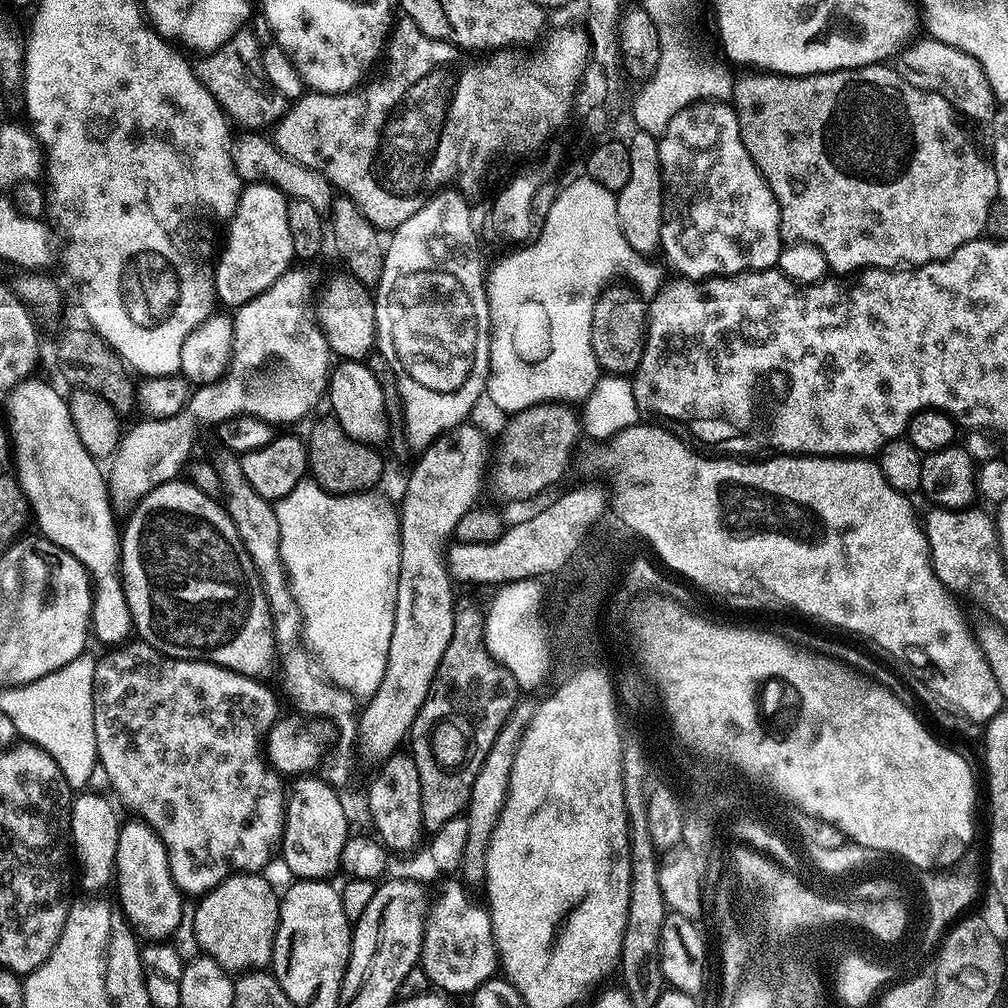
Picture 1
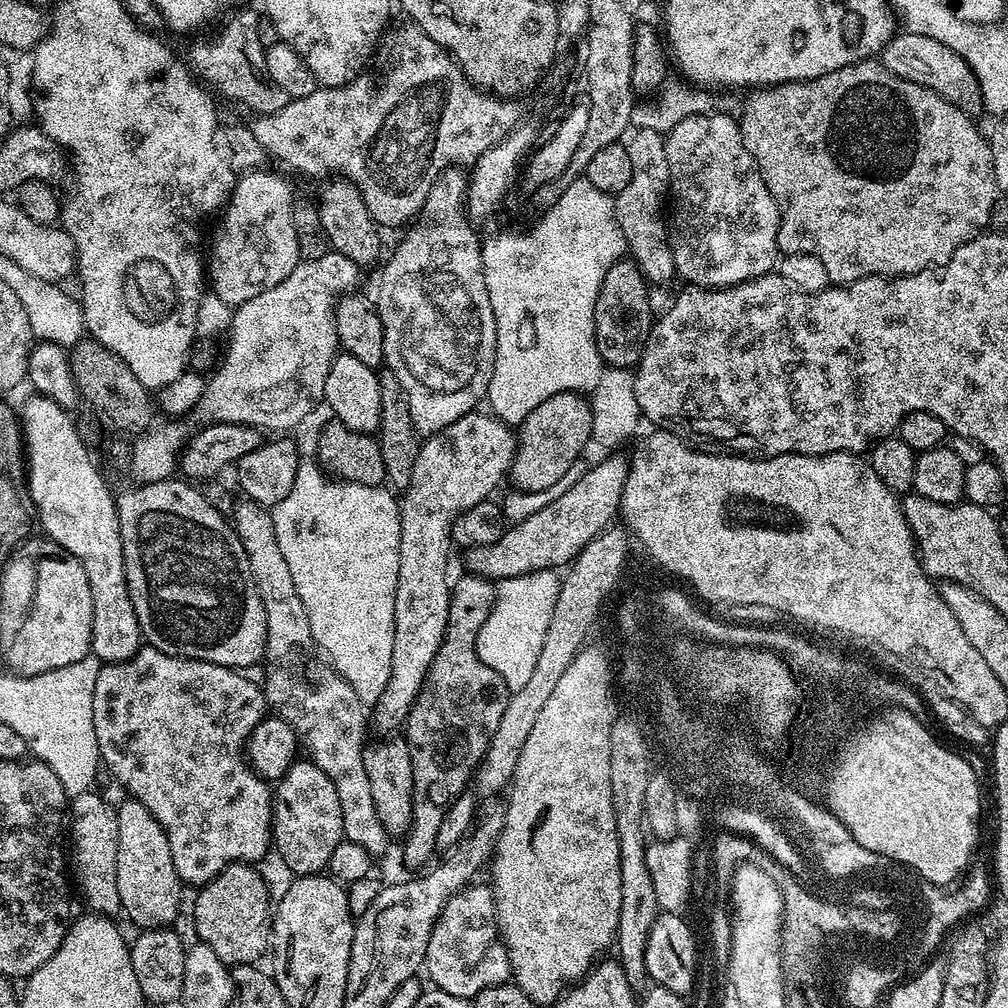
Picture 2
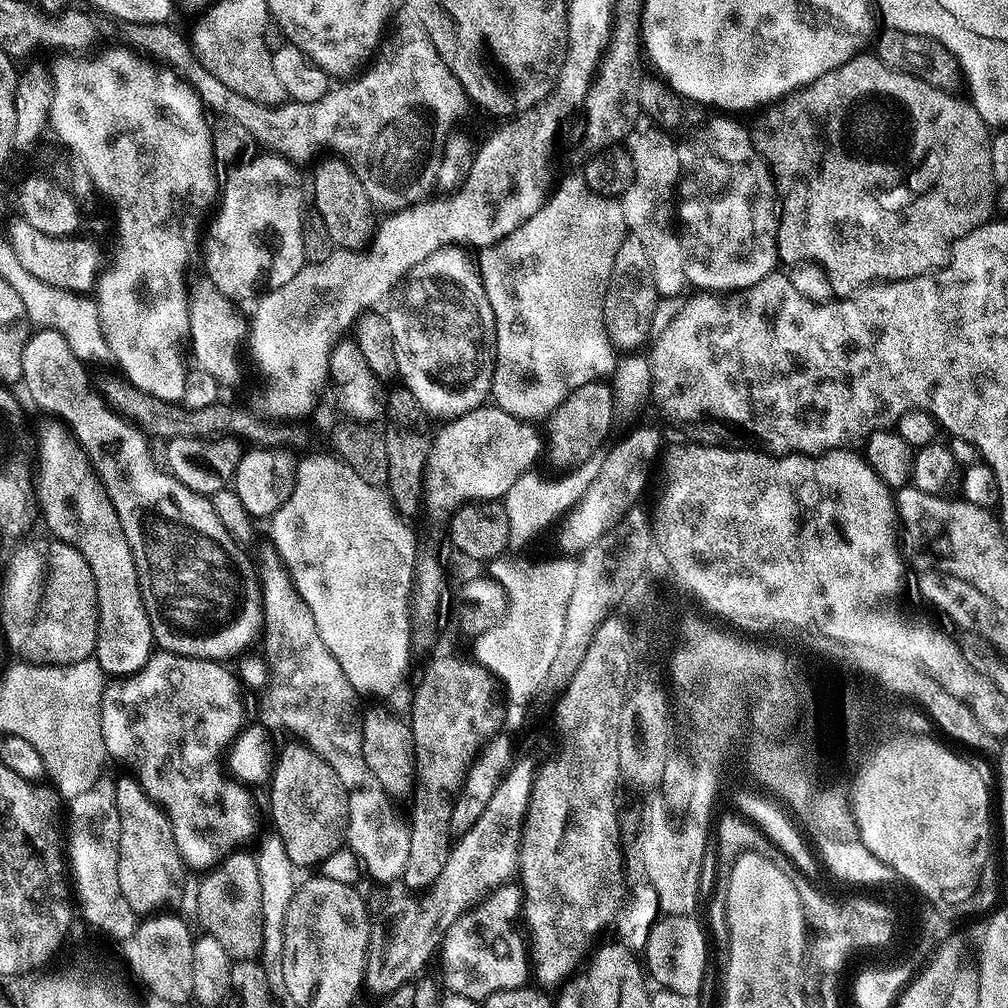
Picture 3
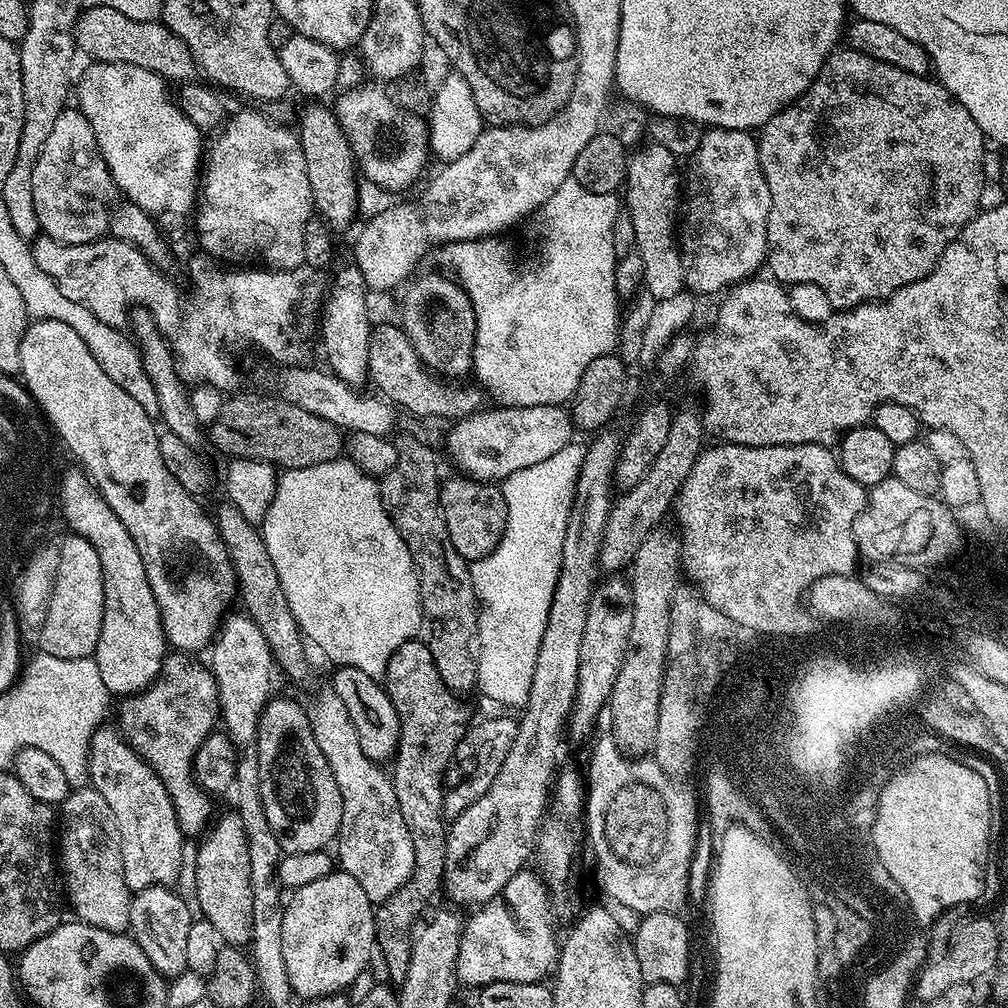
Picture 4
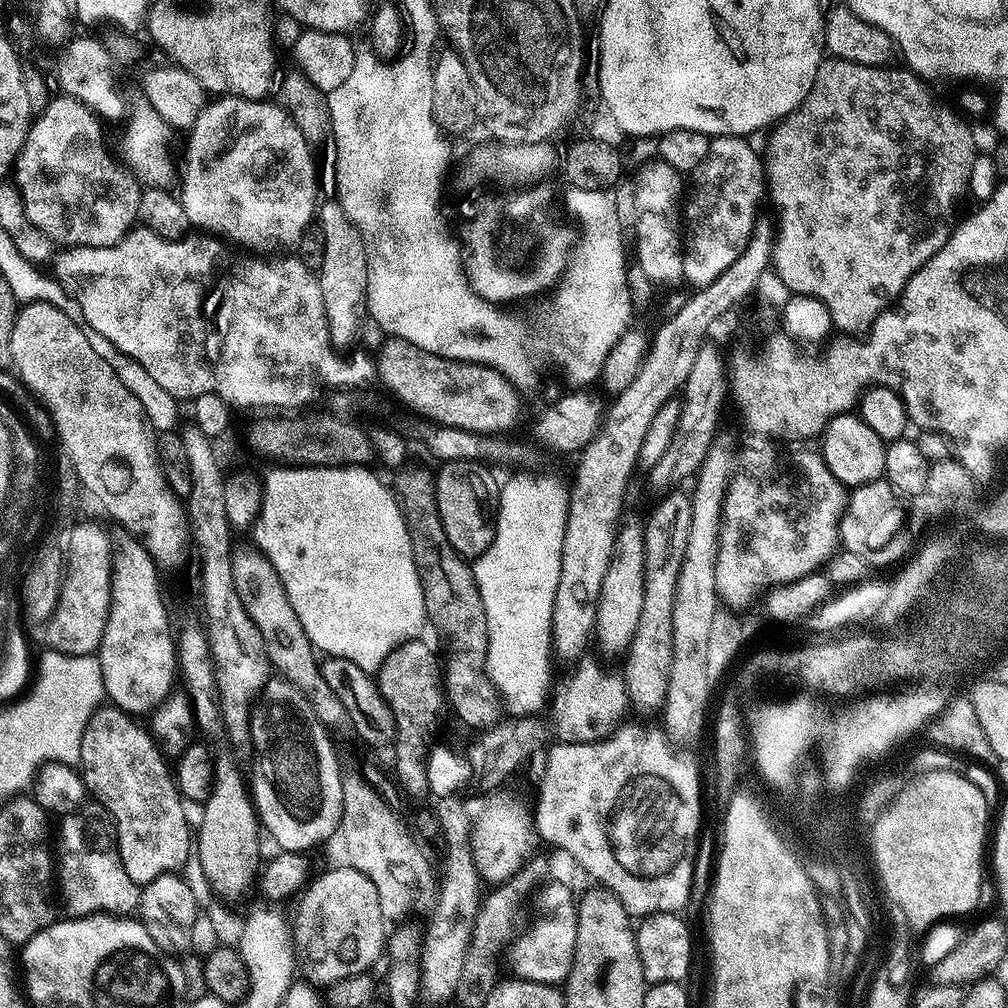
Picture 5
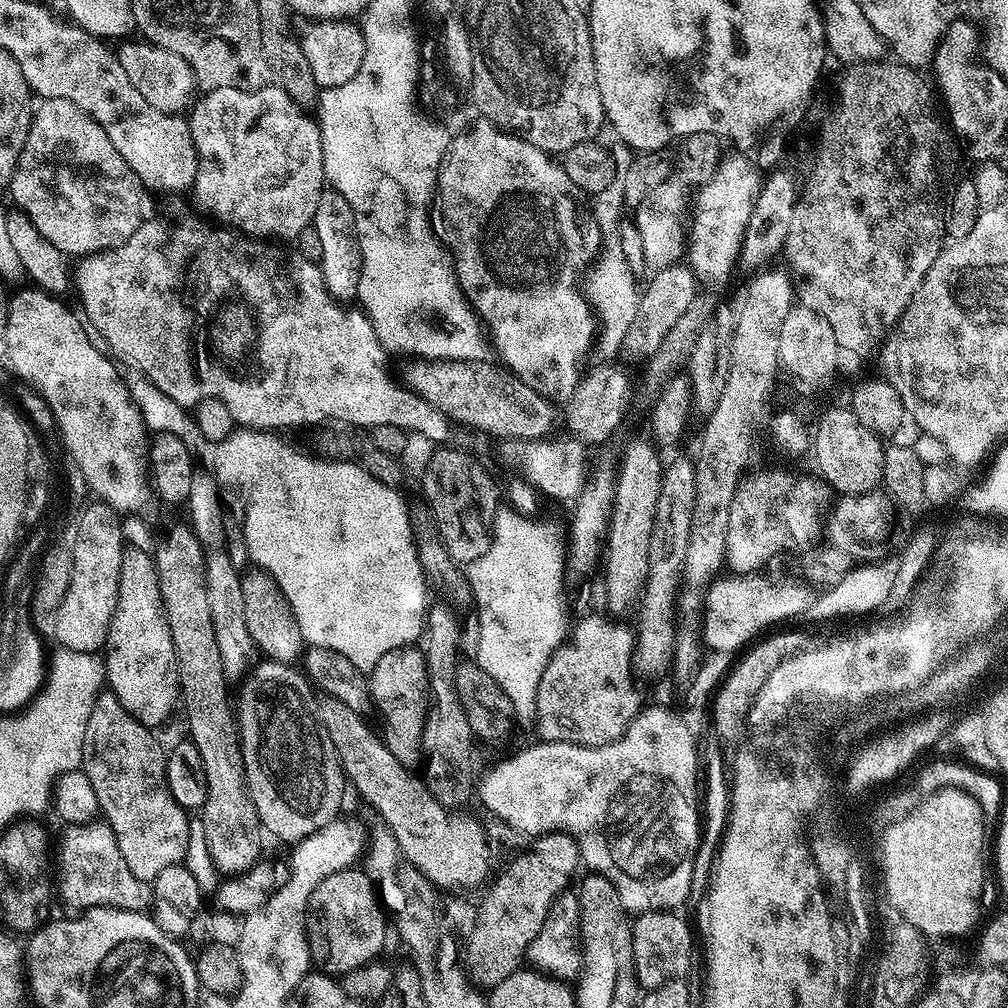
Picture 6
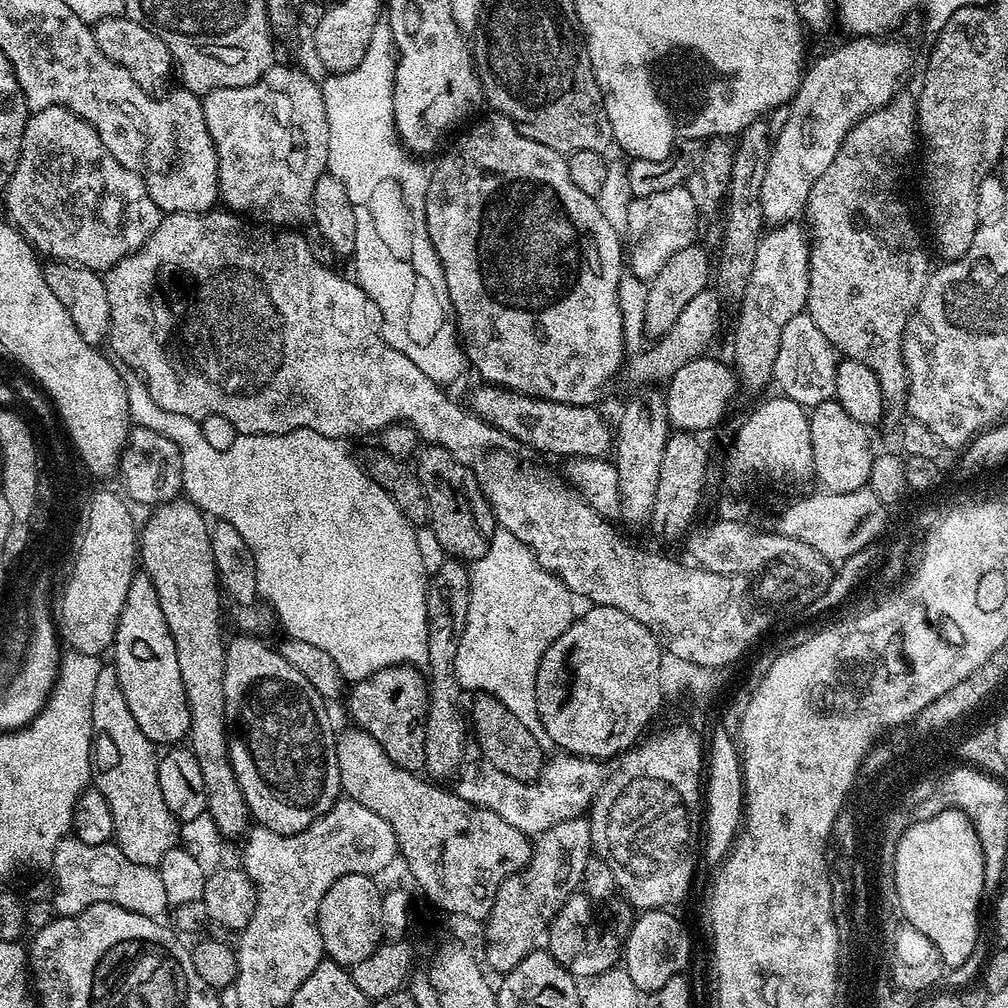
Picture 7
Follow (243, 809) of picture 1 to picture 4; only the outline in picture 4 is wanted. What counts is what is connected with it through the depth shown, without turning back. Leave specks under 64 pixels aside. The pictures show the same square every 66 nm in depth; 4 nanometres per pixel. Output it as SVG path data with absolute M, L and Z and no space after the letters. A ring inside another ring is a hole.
M188 654L165 655L156 681L145 692L123 697L119 704L121 736L154 770L162 786L166 786L174 802L178 826L185 837L199 837L213 819L213 797L197 784L192 775L192 763L198 746L212 735L222 716L220 690L211 667L204 665L203 668L196 658Z

